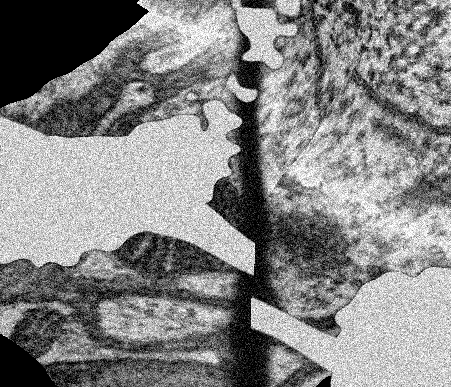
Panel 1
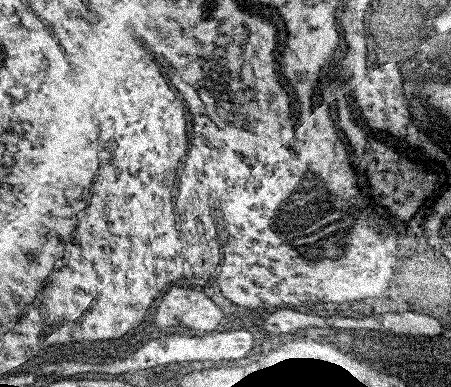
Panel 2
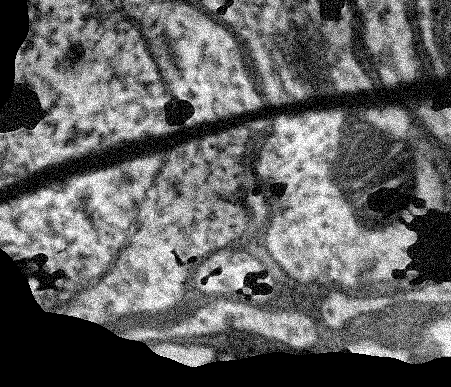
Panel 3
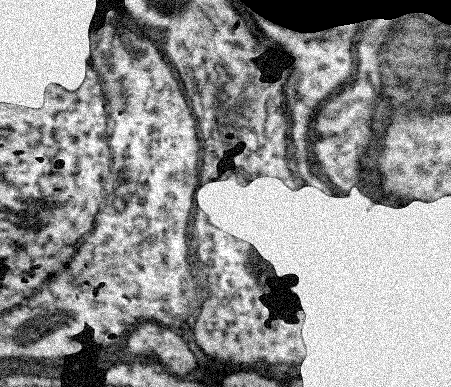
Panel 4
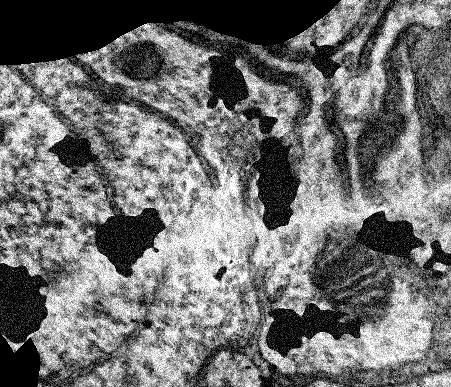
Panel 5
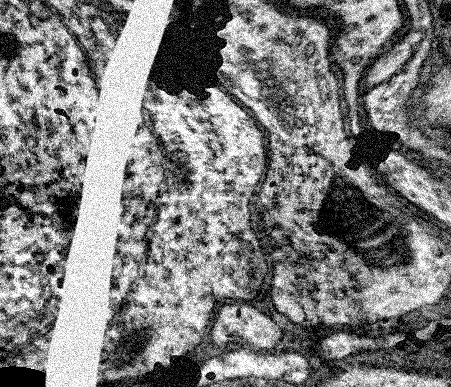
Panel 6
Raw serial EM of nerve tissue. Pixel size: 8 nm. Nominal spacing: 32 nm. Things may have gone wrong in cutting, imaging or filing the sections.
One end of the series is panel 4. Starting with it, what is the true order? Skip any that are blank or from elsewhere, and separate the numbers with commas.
4, 6, 2, 5, 1, 3

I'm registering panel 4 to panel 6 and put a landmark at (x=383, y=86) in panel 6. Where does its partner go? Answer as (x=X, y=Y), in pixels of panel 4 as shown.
(x=339, y=137)

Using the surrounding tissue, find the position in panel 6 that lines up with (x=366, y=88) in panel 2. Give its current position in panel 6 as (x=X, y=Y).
(x=383, y=91)

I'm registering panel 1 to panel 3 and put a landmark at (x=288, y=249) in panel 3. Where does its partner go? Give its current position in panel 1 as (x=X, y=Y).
(x=214, y=94)

